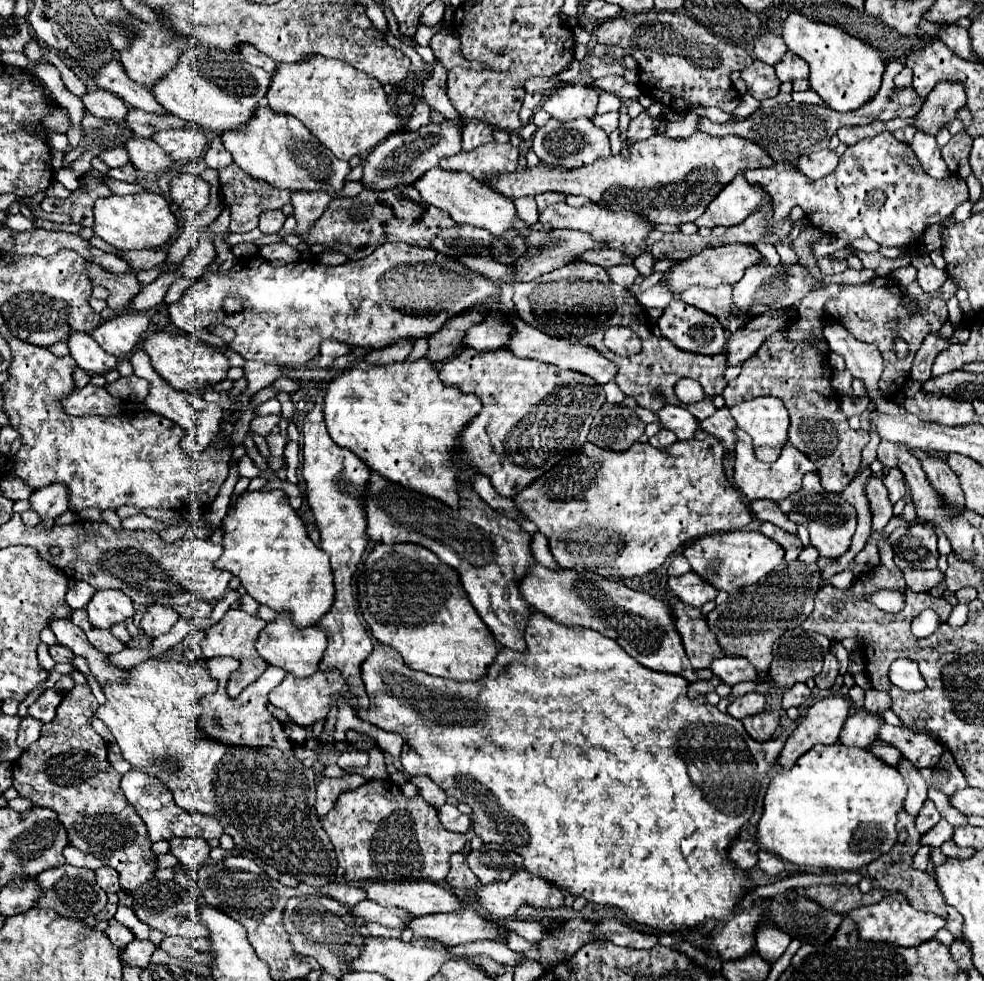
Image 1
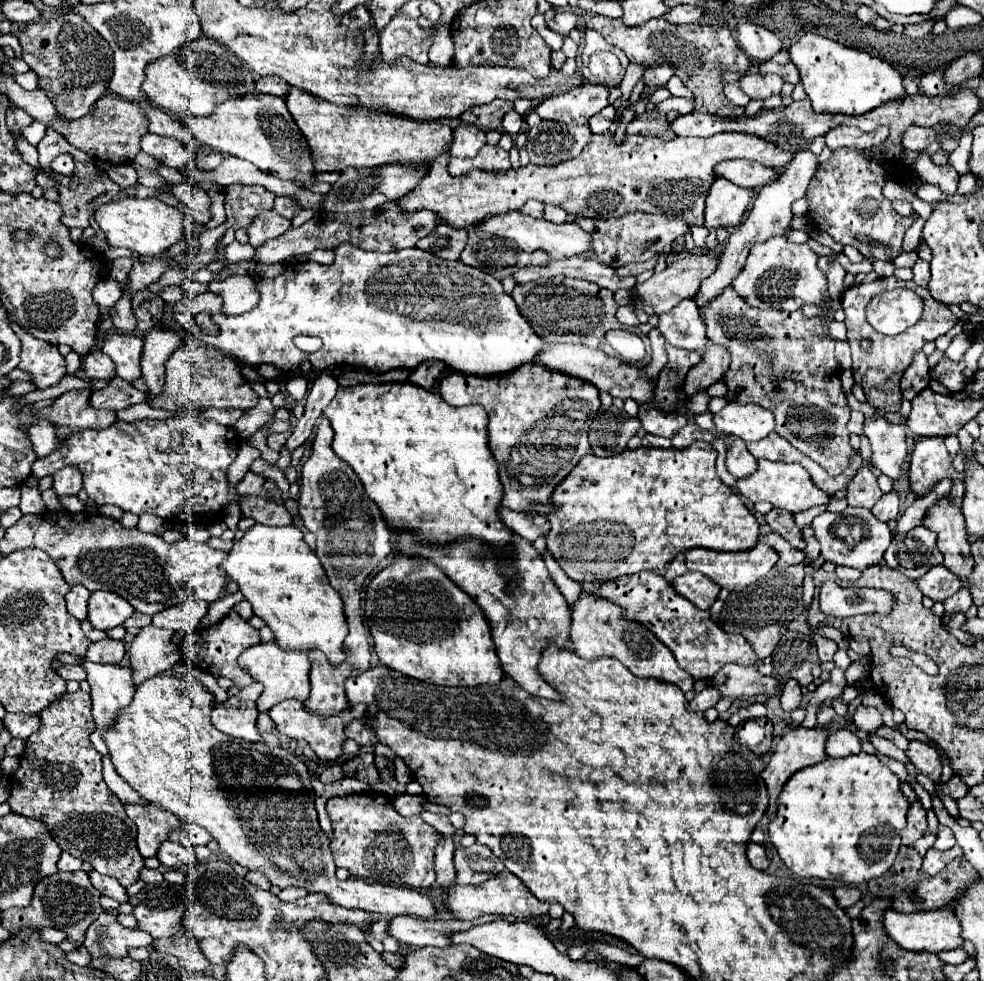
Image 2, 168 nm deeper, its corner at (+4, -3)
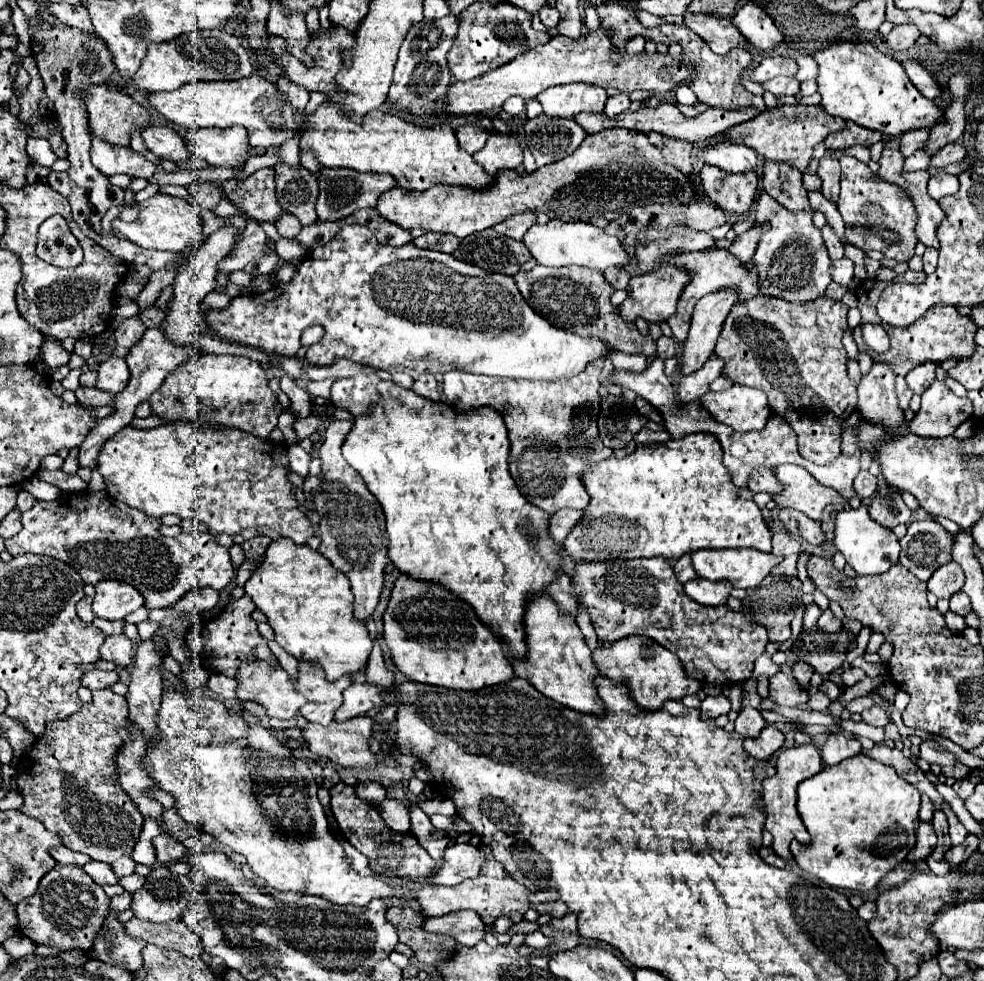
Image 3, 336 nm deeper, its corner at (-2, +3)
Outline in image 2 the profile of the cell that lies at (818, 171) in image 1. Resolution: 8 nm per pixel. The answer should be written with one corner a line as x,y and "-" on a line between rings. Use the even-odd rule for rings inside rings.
809,150
799,152
799,154
785,166
785,170
781,172
781,176
779,176
773,184
769,184
769,186
765,186
765,188
759,190
755,202
753,202
753,208
749,210
749,214
745,216
745,220
741,222
741,226
737,226
737,228
733,230
733,234
729,236
729,242
727,242
725,250
719,254
719,266
717,266
715,274
711,274
711,276
701,284
701,290
699,290
697,298
695,298
697,306
705,306
709,300
713,300
717,294
721,294
723,288
731,286
733,278
743,270
745,258
747,258
749,250
753,248
753,244
767,242
769,238
773,238
773,236
777,236
777,234
783,234
783,232
789,228
789,224
791,224
791,220
793,220
793,214
791,214
791,208
789,208
789,206
791,206
795,200
799,200
799,198
805,196
805,190
807,190
811,178
815,176
815,172
817,172
817,166
819,166
819,162
817,162
817,156
815,156
813,152
809,152

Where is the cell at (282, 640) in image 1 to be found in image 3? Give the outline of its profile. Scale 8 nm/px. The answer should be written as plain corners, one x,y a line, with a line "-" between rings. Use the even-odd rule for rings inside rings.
247,660
239,666
237,674
237,702
243,706
243,702
257,702
265,708
269,718
281,718
281,720
289,720
297,714
297,710
305,704
305,696
301,696
295,690
295,682
287,676
285,670
281,670
279,666
273,668
267,662
257,662
257,660

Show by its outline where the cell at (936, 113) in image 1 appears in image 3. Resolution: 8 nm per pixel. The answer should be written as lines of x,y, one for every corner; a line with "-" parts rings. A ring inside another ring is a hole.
911,130
911,132
905,132
901,136
901,144
899,144
899,150
903,152
903,156
911,156
913,152
921,150
925,146
929,138
929,132
927,130

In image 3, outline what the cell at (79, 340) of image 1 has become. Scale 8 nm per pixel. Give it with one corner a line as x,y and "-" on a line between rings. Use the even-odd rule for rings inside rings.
109,356
105,362
101,362
97,372
99,374
97,374
95,388
109,392
109,394
119,394
127,386
129,376
131,376
125,360
115,358
115,356

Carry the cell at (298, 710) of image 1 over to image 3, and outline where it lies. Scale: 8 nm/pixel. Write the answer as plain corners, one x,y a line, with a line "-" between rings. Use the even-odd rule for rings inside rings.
357,716
353,720
347,720
345,724
333,722
327,728
325,726
319,726
319,724
307,724
307,728
301,730
301,734
303,734
303,738
305,738
305,742
307,742
307,746
309,746
309,750
313,754
327,756
331,762
335,762
335,764
339,764
343,768
355,768
355,766
357,768
375,768
377,766
377,758
369,750
369,740
371,740
371,734
373,734
373,720
369,716

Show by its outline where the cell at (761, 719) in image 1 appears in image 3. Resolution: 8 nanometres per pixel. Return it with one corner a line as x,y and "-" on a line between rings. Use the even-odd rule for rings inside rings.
767,726
767,728
763,728
759,738
755,738
755,740
747,738
743,742
743,748
757,760
769,760
777,750
783,748
783,742
785,742
785,736
777,728

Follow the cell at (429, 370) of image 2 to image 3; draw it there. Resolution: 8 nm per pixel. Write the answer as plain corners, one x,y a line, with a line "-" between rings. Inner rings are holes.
429,372
421,374
419,380
415,380
415,384
413,384
413,392
415,392
415,394
421,394
423,398
429,398
429,400
433,400
433,402
441,402
441,400
443,400
435,376
429,374

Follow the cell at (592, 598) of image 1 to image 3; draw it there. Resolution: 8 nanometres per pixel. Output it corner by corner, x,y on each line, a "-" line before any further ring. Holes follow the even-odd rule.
629,636
613,642
611,646
599,646
593,652
593,660
601,674
607,676
611,682
627,684
629,698
633,698
633,702
647,712
659,710
667,700
681,700
687,694
697,694
703,686
683,674
681,662
675,660
673,652
643,636

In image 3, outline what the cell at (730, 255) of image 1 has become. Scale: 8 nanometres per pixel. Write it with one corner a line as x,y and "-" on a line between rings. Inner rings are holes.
661,264
661,268
655,272
633,276
627,286
627,298
619,306
621,318
625,322
635,322
637,318
643,318
645,322
655,322
655,324
665,322
675,312
675,304
679,300
679,294
689,280
691,280
691,274
681,272
675,266
667,266
667,264

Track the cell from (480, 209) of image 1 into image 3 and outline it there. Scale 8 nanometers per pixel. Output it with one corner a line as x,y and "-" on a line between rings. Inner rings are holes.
549,220
545,226
531,226
523,238
523,244
529,248
531,256
543,266
585,266
589,270
605,272
609,266
625,268
631,258
615,236
605,234
605,230
593,226
591,222
561,222

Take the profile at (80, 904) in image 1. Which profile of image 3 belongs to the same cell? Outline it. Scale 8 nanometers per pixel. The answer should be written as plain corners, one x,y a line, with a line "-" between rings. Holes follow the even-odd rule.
55,866
43,880
33,896
17,904
19,932
37,944
53,946
59,950
91,950
97,932
109,914
107,894
95,884
79,866

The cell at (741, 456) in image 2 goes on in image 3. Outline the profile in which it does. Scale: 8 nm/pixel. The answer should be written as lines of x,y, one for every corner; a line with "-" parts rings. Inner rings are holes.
755,468
755,472
751,474
751,480
749,480
749,490
751,492
767,492
767,494
773,496
773,494
783,492
783,486
771,474
771,470
767,470
767,468

